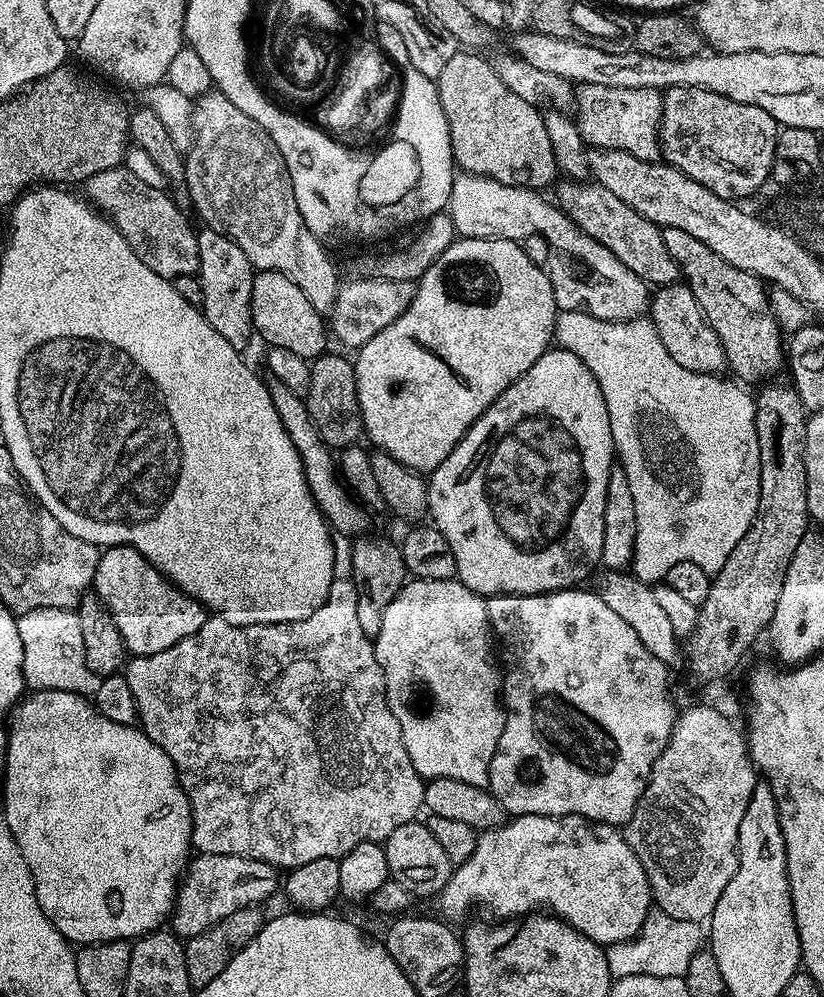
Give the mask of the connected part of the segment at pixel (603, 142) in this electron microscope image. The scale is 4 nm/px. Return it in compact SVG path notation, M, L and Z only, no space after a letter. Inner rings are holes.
M581 84L575 89L574 119L585 144L593 149L622 150L634 154L634 158L659 161L663 101L663 95L657 90L622 90L622 86Z

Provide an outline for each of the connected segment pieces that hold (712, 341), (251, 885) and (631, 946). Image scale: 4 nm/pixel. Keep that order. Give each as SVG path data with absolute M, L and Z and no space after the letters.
M677 282L657 287L650 296L650 319L658 330L658 338L662 338L662 346L666 346L666 354L670 354L670 358L674 358L678 366L686 366L686 370L713 374L725 371L722 342L718 334L714 334L714 326L710 326L702 306L698 306L687 284Z
M209 852L197 855L189 863L177 891L176 907L170 917L171 931L181 938L202 934L222 922L222 918L230 918L234 910L263 905L263 900L278 892L281 884L276 867L261 860Z
M656 910L640 928L639 934L630 940L607 945L610 974L616 980L630 978L634 974L650 974L670 978L682 976L690 966L690 958L705 947L706 932L700 924L682 922L682 918L670 918L665 912Z

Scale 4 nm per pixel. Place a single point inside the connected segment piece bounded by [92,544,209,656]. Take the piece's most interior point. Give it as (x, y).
(152, 614)

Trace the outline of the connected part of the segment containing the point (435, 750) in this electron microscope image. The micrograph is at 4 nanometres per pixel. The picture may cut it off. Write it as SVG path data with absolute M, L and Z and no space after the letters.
M409 579L394 602L386 606L374 647L386 682L388 705L394 718L398 718L398 726L402 726L402 738L416 773L428 780L454 778L470 782L470 786L488 788L490 762L494 750L498 750L498 738L502 738L505 711L502 672L494 651L485 597L470 591L457 579Z

